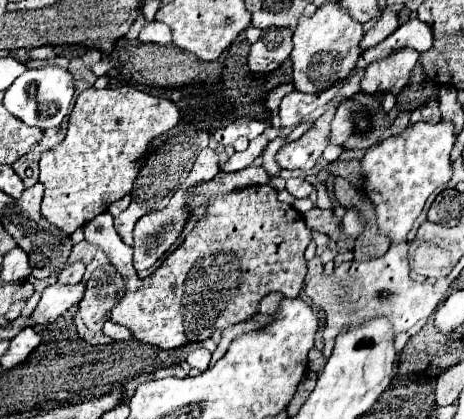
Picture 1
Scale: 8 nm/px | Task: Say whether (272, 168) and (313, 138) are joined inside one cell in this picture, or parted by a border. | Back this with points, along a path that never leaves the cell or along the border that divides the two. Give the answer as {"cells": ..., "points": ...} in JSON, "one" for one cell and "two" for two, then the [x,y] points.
{"cells":"two","points":[[282,169],[281,166],[279,166],[278,162],[276,161],[276,155],[278,154],[278,151],[280,151],[282,145],[284,144]]}

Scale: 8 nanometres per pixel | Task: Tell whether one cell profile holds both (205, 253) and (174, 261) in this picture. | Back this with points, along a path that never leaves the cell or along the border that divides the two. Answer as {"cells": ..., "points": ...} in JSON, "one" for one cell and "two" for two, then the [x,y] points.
{"cells":"one","points":[[189,255]]}

